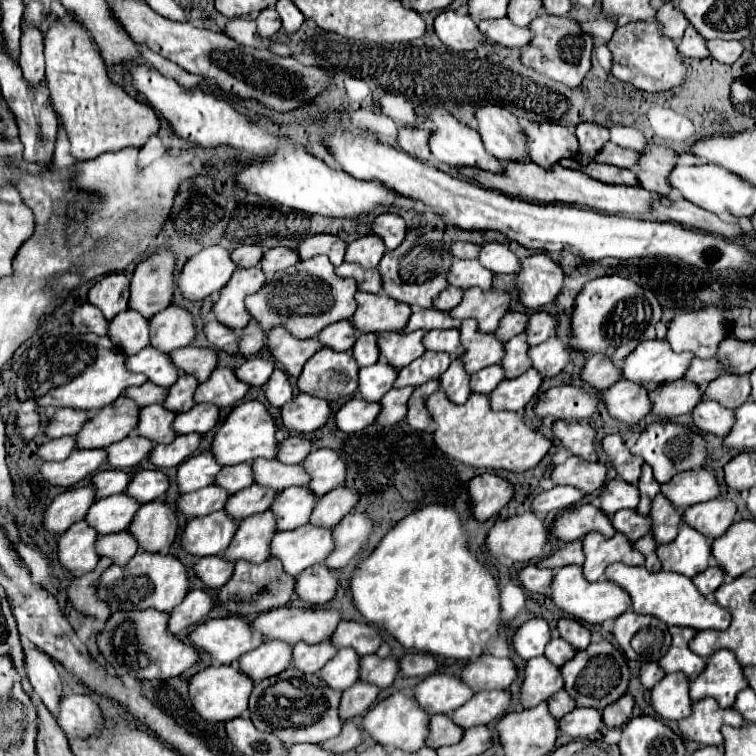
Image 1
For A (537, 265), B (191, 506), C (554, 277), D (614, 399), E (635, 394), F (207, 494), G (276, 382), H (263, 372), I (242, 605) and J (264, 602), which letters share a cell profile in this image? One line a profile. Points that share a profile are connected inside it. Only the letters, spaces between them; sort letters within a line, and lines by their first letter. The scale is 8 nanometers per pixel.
A C
B F
D E
G
H
I J

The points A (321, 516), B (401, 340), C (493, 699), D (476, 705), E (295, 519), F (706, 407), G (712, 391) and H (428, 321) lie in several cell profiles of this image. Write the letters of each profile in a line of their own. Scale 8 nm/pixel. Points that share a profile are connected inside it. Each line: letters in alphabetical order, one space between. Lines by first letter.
A
B
C D
E
F
G
H

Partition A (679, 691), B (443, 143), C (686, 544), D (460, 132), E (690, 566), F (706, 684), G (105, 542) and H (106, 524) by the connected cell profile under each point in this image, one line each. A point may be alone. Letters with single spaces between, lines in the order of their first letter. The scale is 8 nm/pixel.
A
B D
C E
F
G
H

